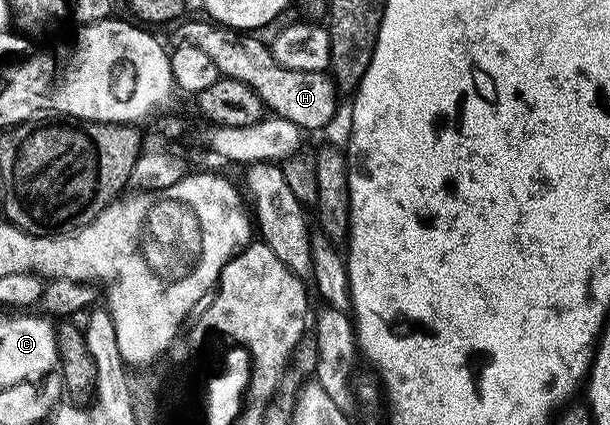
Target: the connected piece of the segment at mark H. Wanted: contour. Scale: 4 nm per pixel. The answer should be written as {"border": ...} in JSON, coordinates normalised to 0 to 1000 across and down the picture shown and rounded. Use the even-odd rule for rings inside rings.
{"border":[[[348,49],[334,52],[307,56],[297,73],[295,99],[339,125],[339,134],[352,144],[367,184],[405,200],[433,238],[436,254],[449,273],[477,285],[493,299],[497,311],[526,308],[544,294],[546,278],[552,271],[556,231],[544,174],[531,167],[490,172],[464,162],[451,144],[443,104],[426,101],[420,80],[385,73]]]}

